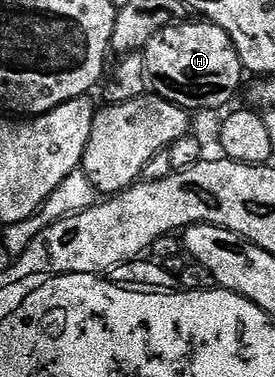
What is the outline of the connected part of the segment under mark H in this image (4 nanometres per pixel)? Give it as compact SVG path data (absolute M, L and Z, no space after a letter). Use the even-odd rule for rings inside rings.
M185 21L178 24L177 27L162 29L157 35L150 37L150 41L144 46L142 54L151 90L189 113L216 111L219 107L224 106L227 108L229 106L227 103L235 97L240 82L246 78L245 69L240 64L238 53L234 49L225 28L207 21L192 22Z

